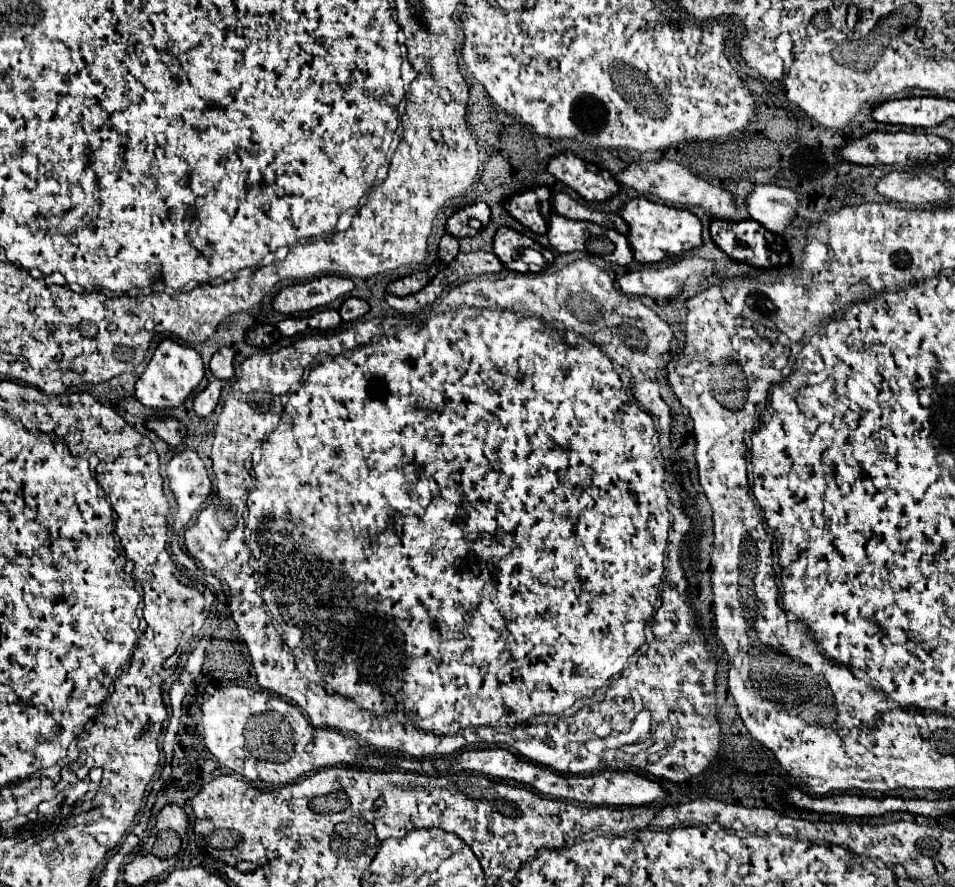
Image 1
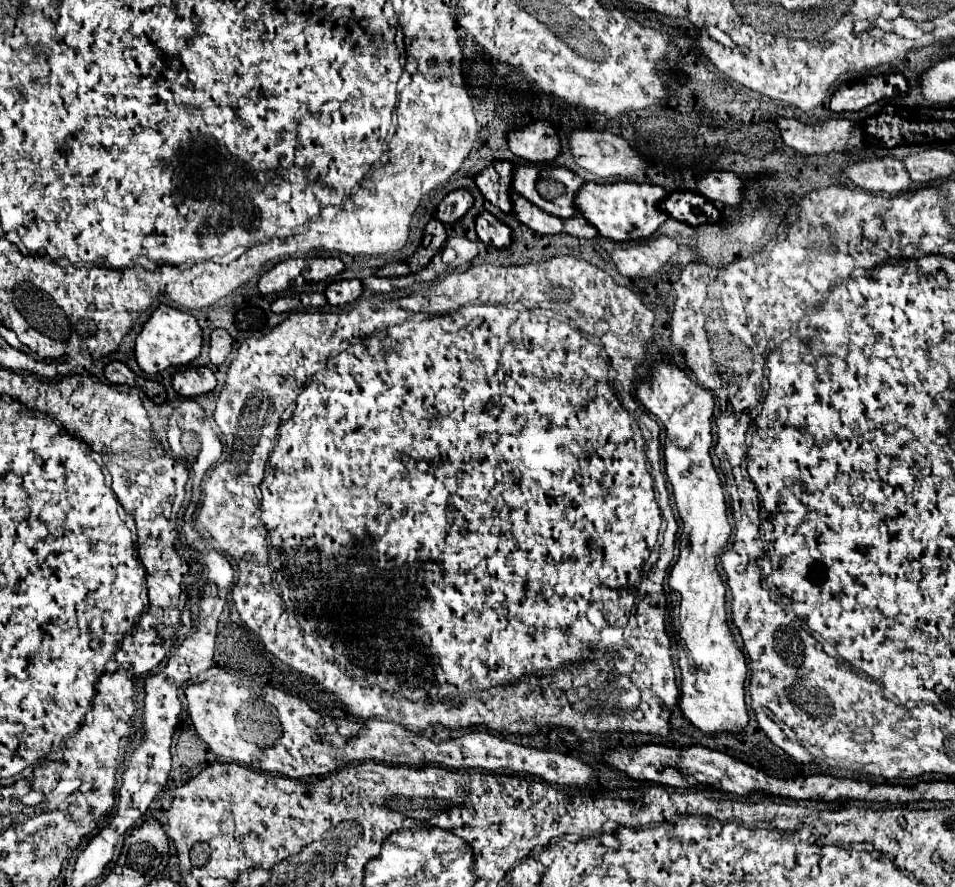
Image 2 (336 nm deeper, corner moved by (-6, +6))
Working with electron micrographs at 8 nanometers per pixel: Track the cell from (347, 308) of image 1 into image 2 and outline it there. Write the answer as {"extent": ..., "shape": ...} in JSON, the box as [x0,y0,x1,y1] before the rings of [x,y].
{"extent":[324,279,362,305],"shape":[[[338,279],[338,281],[332,281],[324,291],[330,305],[352,303],[360,297],[360,293],[362,293],[360,279]]]}

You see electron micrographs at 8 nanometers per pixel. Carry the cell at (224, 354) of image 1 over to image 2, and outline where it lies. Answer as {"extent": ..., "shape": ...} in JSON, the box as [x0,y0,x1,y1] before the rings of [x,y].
{"extent":[210,329,232,365],"shape":[[[214,329],[210,335],[210,359],[220,365],[232,351],[232,337],[226,329]]]}

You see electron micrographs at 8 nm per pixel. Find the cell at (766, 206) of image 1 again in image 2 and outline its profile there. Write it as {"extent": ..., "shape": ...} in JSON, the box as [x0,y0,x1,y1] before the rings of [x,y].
{"extent":[698,171,744,207],"shape":[[[708,171],[698,179],[698,193],[712,203],[738,207],[744,197],[744,181],[730,171]]]}

